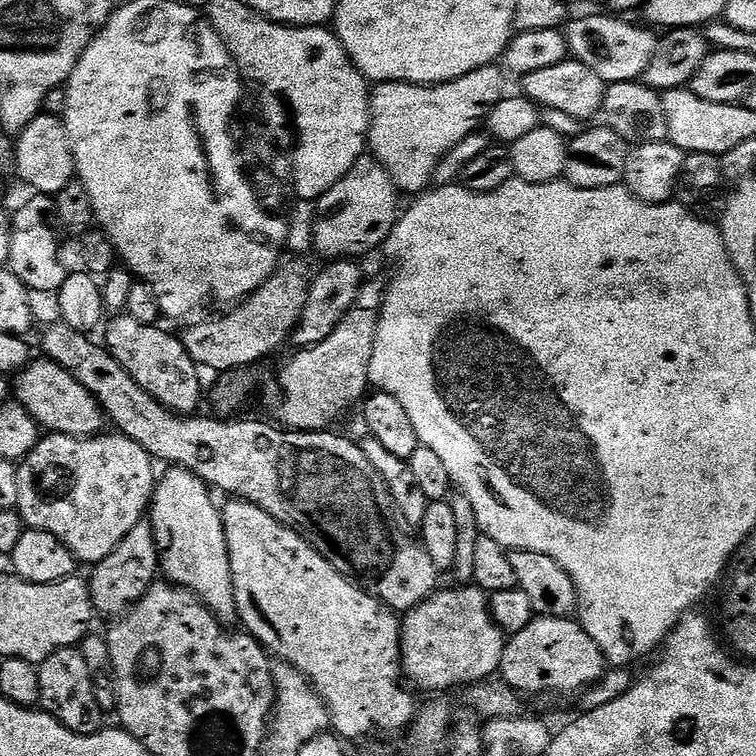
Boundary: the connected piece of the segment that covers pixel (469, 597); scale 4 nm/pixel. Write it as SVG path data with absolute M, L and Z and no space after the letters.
M475 586L456 587L460 588L441 587L421 604L403 613L400 629L402 672L413 689L425 688L432 692L428 694L444 694L455 684L469 680L476 686L501 671L506 633L494 622L488 605L489 593Z

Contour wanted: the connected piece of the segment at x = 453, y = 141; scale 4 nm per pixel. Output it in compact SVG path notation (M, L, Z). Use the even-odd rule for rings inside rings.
M487 64L445 84L429 86L390 82L376 84L371 89L372 125L368 127L368 148L376 161L388 171L401 193L423 193L432 184L434 170L438 170L438 162L442 162L444 155L454 150L454 146L458 146L462 138L477 131L487 121L488 115L492 113L492 107L505 95L503 75L505 76L505 73L496 64Z

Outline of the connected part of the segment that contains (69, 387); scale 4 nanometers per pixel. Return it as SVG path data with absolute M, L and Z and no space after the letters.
M47 358L33 359L14 380L14 396L28 413L48 432L61 432L67 436L94 436L103 433L106 417L100 403L62 366Z

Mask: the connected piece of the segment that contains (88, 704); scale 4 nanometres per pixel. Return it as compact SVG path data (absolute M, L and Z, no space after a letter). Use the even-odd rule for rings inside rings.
M79 647L63 648L50 658L46 658L38 666L38 686L40 687L39 707L62 726L78 734L94 734L105 727L104 712L100 709L100 700L96 697L96 684L90 666L86 666L86 658L82 658Z

